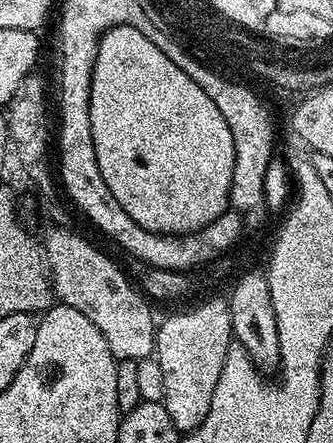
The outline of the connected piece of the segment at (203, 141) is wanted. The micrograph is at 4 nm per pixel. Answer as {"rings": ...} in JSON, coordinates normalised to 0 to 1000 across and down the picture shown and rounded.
{"rings":[[[351,61],[318,68],[297,88],[297,106],[285,111],[285,142],[273,165],[273,214],[267,217],[267,289],[276,291],[276,339],[288,345],[291,377],[303,384],[303,404],[324,418],[339,451],[420,508],[423,517],[453,526],[517,533],[574,533],[583,519],[610,519],[631,501],[646,501],[685,472],[694,451],[694,409],[700,406],[700,370],[706,368],[706,327],[700,298],[688,298],[688,280],[676,280],[658,257],[646,257],[646,239],[622,230],[601,201],[574,194],[453,95],[429,95],[429,81],[402,77],[384,61]]]}

